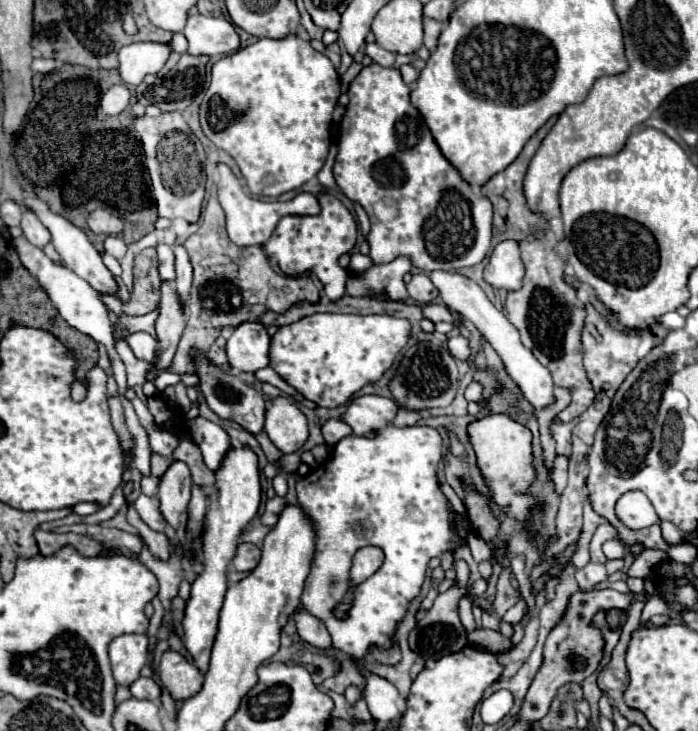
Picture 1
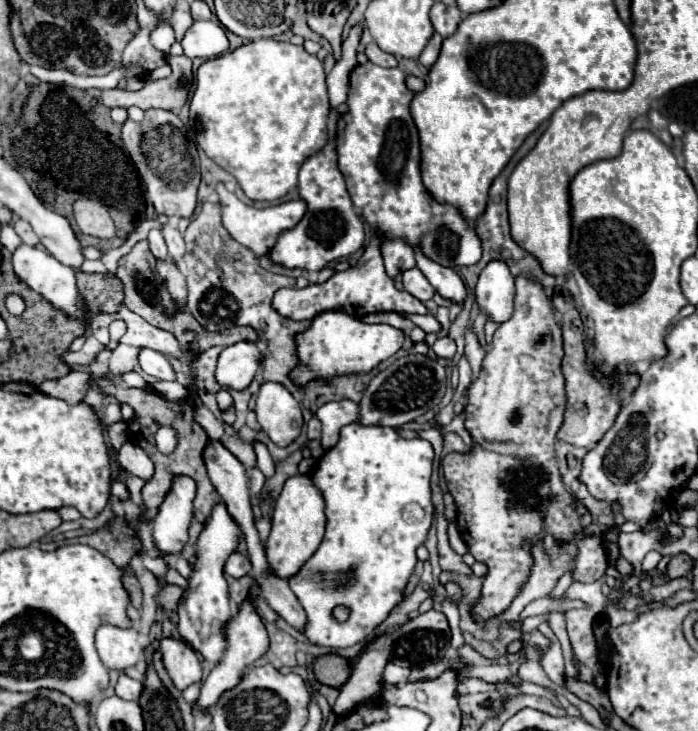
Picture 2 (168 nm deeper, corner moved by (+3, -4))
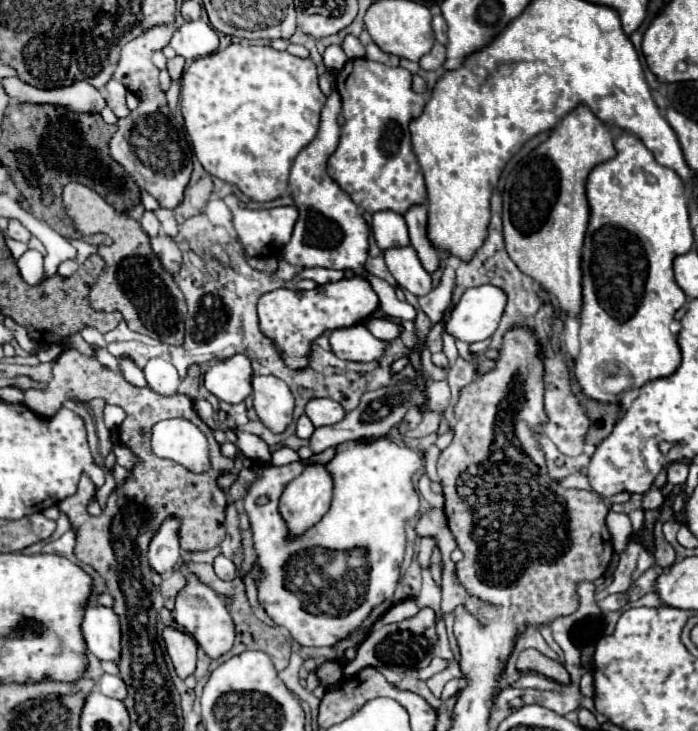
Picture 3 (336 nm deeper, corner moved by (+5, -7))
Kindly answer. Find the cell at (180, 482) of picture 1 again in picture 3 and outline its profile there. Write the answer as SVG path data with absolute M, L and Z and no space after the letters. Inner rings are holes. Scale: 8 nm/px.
M173 515L167 517L149 543L149 565L157 573L165 573L173 569L181 557L179 527L181 527L179 517L173 517Z

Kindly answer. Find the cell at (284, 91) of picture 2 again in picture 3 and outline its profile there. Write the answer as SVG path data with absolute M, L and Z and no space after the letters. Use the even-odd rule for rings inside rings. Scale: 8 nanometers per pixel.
M241 40L237 45L229 45L223 51L217 51L213 55L195 59L191 63L191 67L183 73L183 89L181 89L181 111L183 111L183 119L185 119L185 129L189 133L193 151L197 155L197 159L201 161L201 165L205 167L207 173L211 173L213 177L219 177L231 185L237 185L239 191L243 195L247 195L253 201L273 201L277 197L281 197L287 191L287 177L291 171L291 165L295 161L295 157L299 155L301 149L305 149L317 135L319 131L319 123L321 123L321 109L325 105L325 95L321 93L319 85L317 85L317 67L311 59L299 59L287 51L277 51L273 47L263 47L263 45L251 44L251 41Z

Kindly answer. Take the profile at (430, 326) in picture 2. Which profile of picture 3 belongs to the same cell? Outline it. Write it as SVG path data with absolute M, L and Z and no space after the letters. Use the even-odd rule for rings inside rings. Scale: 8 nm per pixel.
M333 91L327 97L327 103L321 111L321 127L317 137L297 155L291 177L289 177L289 189L295 199L295 205L299 209L299 219L293 229L291 241L281 249L281 257L299 267L329 267L329 269L353 269L357 275L367 275L369 283L377 291L381 311L389 317L401 319L401 321L415 321L417 311L407 301L399 301L395 297L395 287L391 287L387 281L369 275L363 269L363 263L367 259L369 249L369 227L365 219L359 215L357 205L341 191L341 187L327 175L327 159L333 155L339 143L339 125L337 115L341 113L341 97L337 91Z

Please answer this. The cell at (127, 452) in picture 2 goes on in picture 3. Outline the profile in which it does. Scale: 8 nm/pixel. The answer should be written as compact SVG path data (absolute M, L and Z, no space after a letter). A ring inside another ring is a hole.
M121 443L115 445L113 453L115 453L115 457L117 457L117 463L119 463L121 467L129 469L129 471L133 471L135 465L139 463L139 457L137 457L129 447L125 447L125 445L121 445Z

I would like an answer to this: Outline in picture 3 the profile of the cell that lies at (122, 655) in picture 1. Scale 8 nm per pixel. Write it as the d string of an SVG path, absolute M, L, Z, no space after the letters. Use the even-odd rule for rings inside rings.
M89 607L83 619L83 637L87 649L101 661L119 661L121 657L121 623L113 609Z

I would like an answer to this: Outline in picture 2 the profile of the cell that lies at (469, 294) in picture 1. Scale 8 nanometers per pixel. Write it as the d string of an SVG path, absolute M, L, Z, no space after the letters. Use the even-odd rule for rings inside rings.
M415 248L415 260L417 260L417 268L425 274L425 278L431 282L431 286L443 298L447 298L451 302L463 302L465 300L467 288L465 288L461 276L453 268L443 268L441 264L427 260L427 256L423 256L421 248Z

